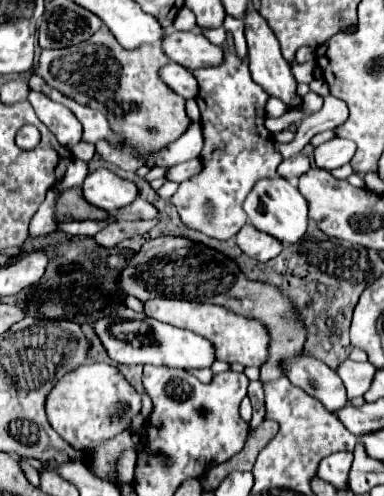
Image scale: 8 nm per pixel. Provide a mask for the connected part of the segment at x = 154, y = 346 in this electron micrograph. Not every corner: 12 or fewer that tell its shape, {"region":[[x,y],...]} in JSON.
{"region":[[133,310],[97,320],[119,364],[211,368],[215,348],[191,330]]}

